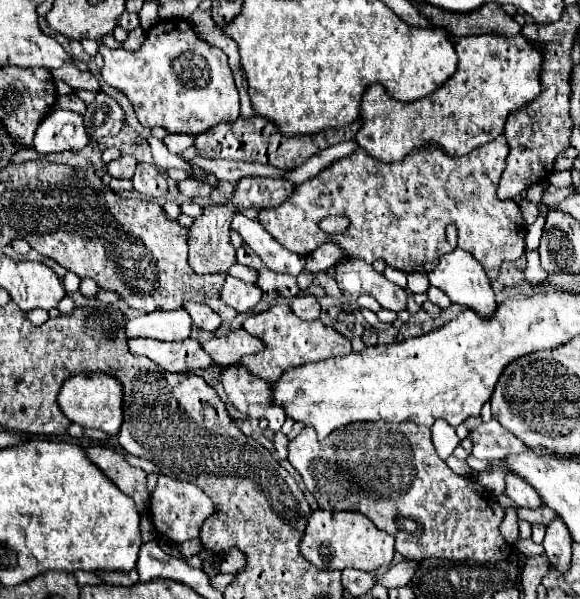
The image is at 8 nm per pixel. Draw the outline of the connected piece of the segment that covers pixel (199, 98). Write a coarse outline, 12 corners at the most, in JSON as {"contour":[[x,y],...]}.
{"contour":[[188,20],[138,50],[98,40],[102,78],[144,126],[238,118],[228,58]]}

